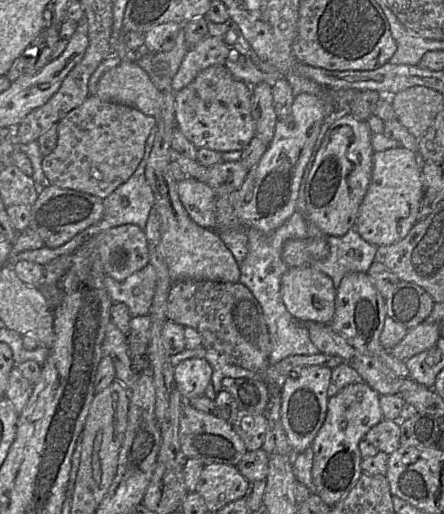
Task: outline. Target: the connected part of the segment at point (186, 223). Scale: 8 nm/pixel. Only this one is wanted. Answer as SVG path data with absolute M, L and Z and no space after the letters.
M166 91L160 113L156 118L157 133L147 160L145 177L150 185L155 208L160 219L160 241L163 260L167 265L172 282L179 280L210 280L216 282L239 282L239 263L213 229L196 224L181 203L177 181L170 169L169 151L175 124L175 92Z

